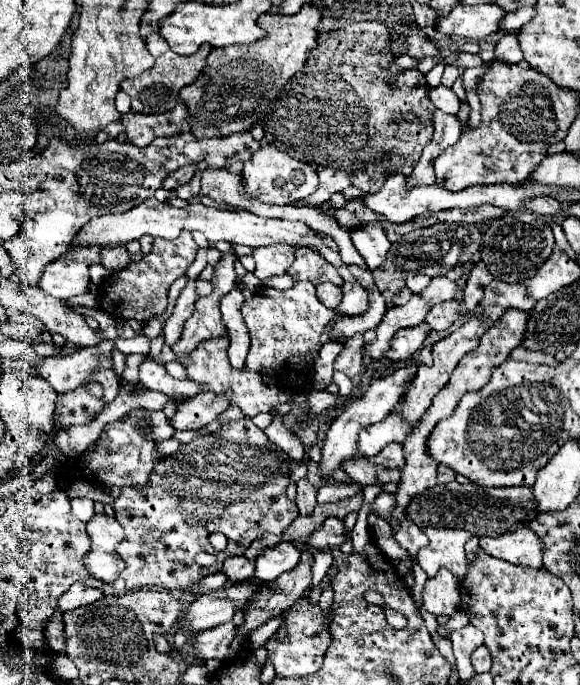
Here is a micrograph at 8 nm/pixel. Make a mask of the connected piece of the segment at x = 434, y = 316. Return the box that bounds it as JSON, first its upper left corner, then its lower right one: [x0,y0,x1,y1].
[428,301,460,331]

